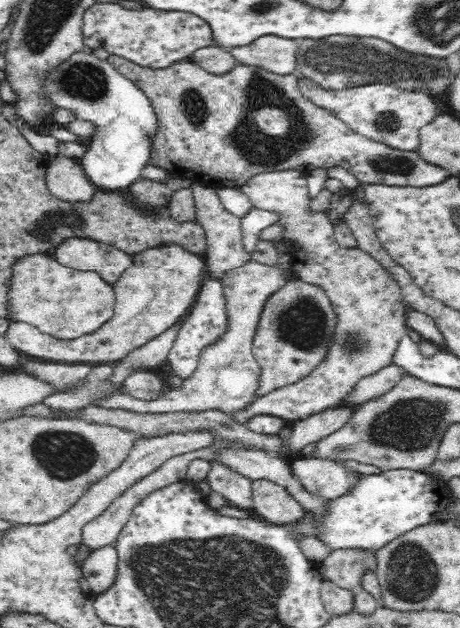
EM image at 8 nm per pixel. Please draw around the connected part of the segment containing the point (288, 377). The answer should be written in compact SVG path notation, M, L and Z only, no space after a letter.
M293 278L266 301L256 334L253 356L262 372L258 397L308 377L322 363L336 335L336 312L320 286Z

